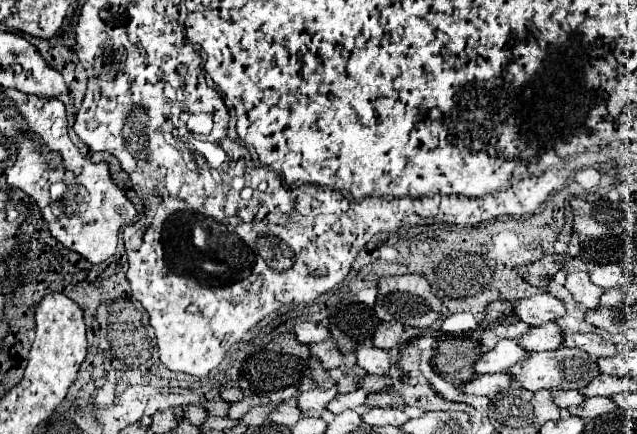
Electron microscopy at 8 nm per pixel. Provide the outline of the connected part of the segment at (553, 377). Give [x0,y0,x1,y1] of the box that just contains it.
[509,347,601,393]

